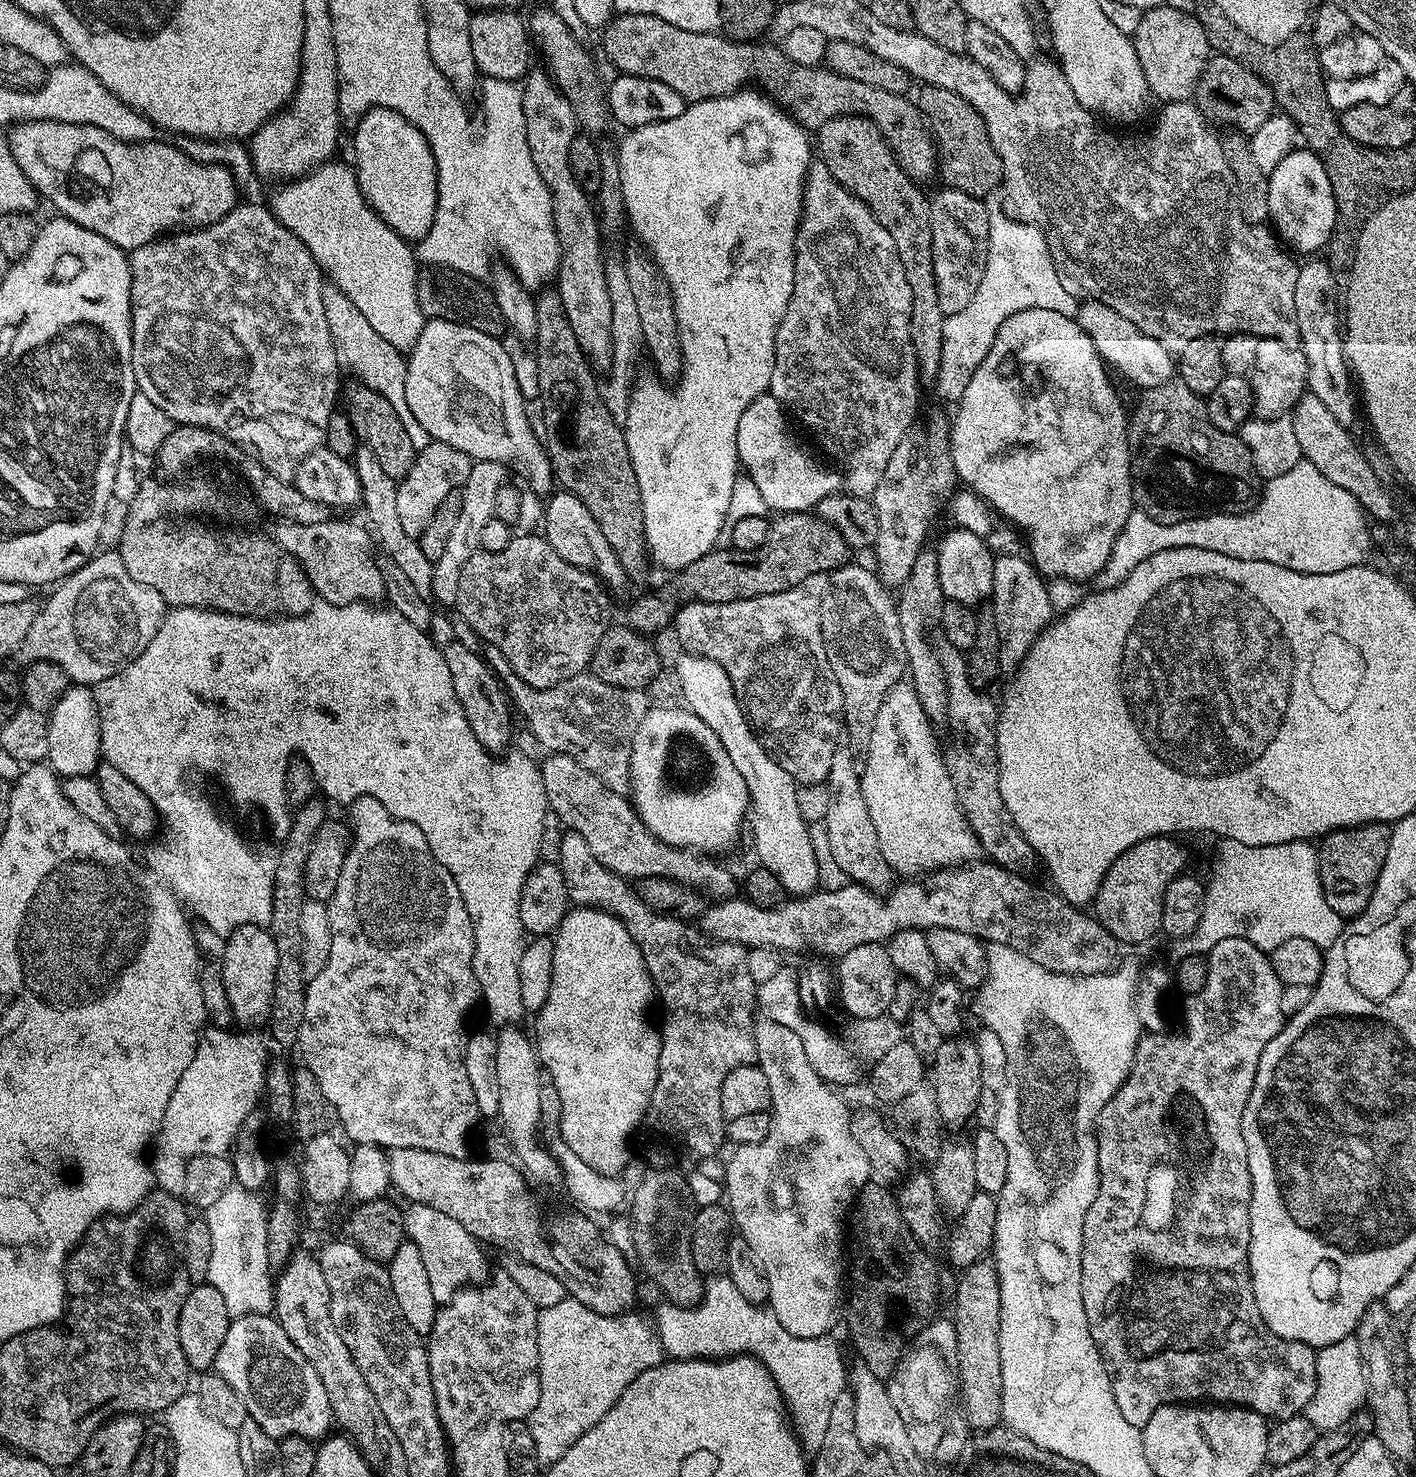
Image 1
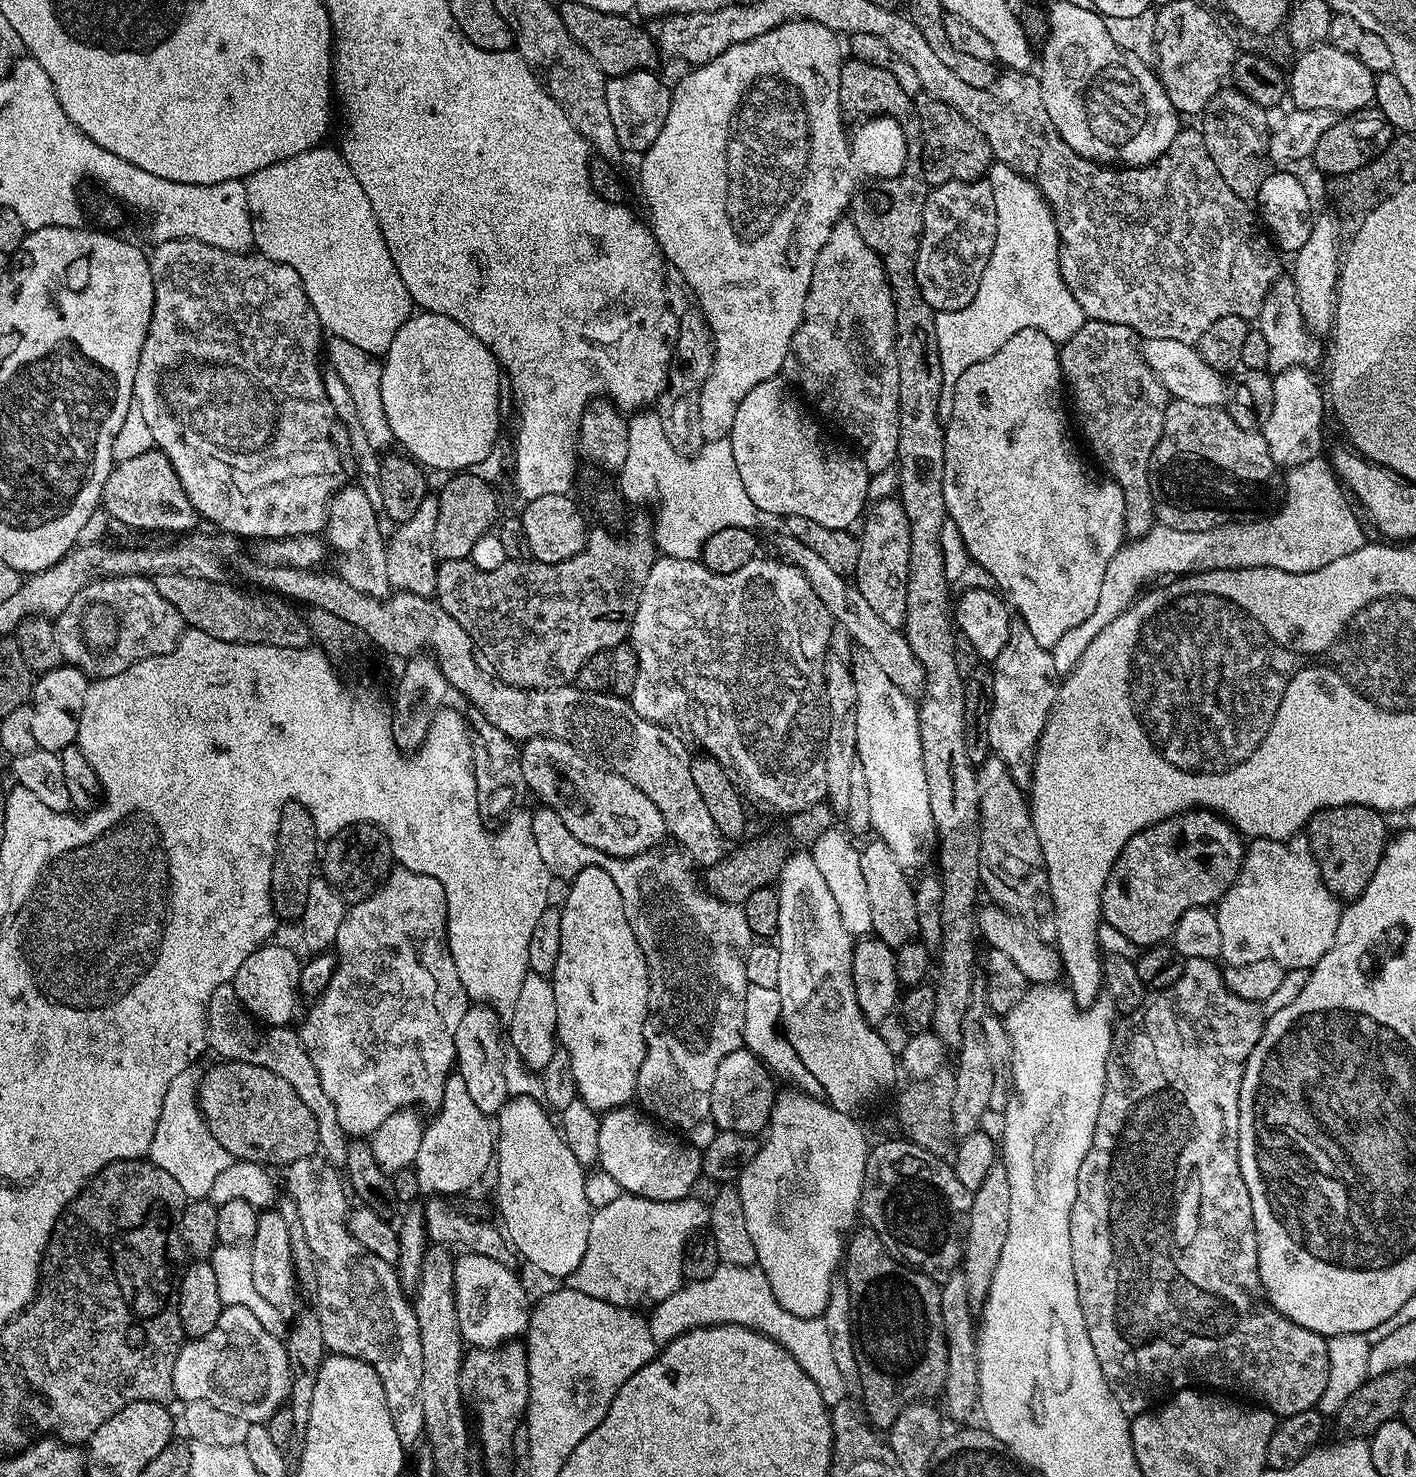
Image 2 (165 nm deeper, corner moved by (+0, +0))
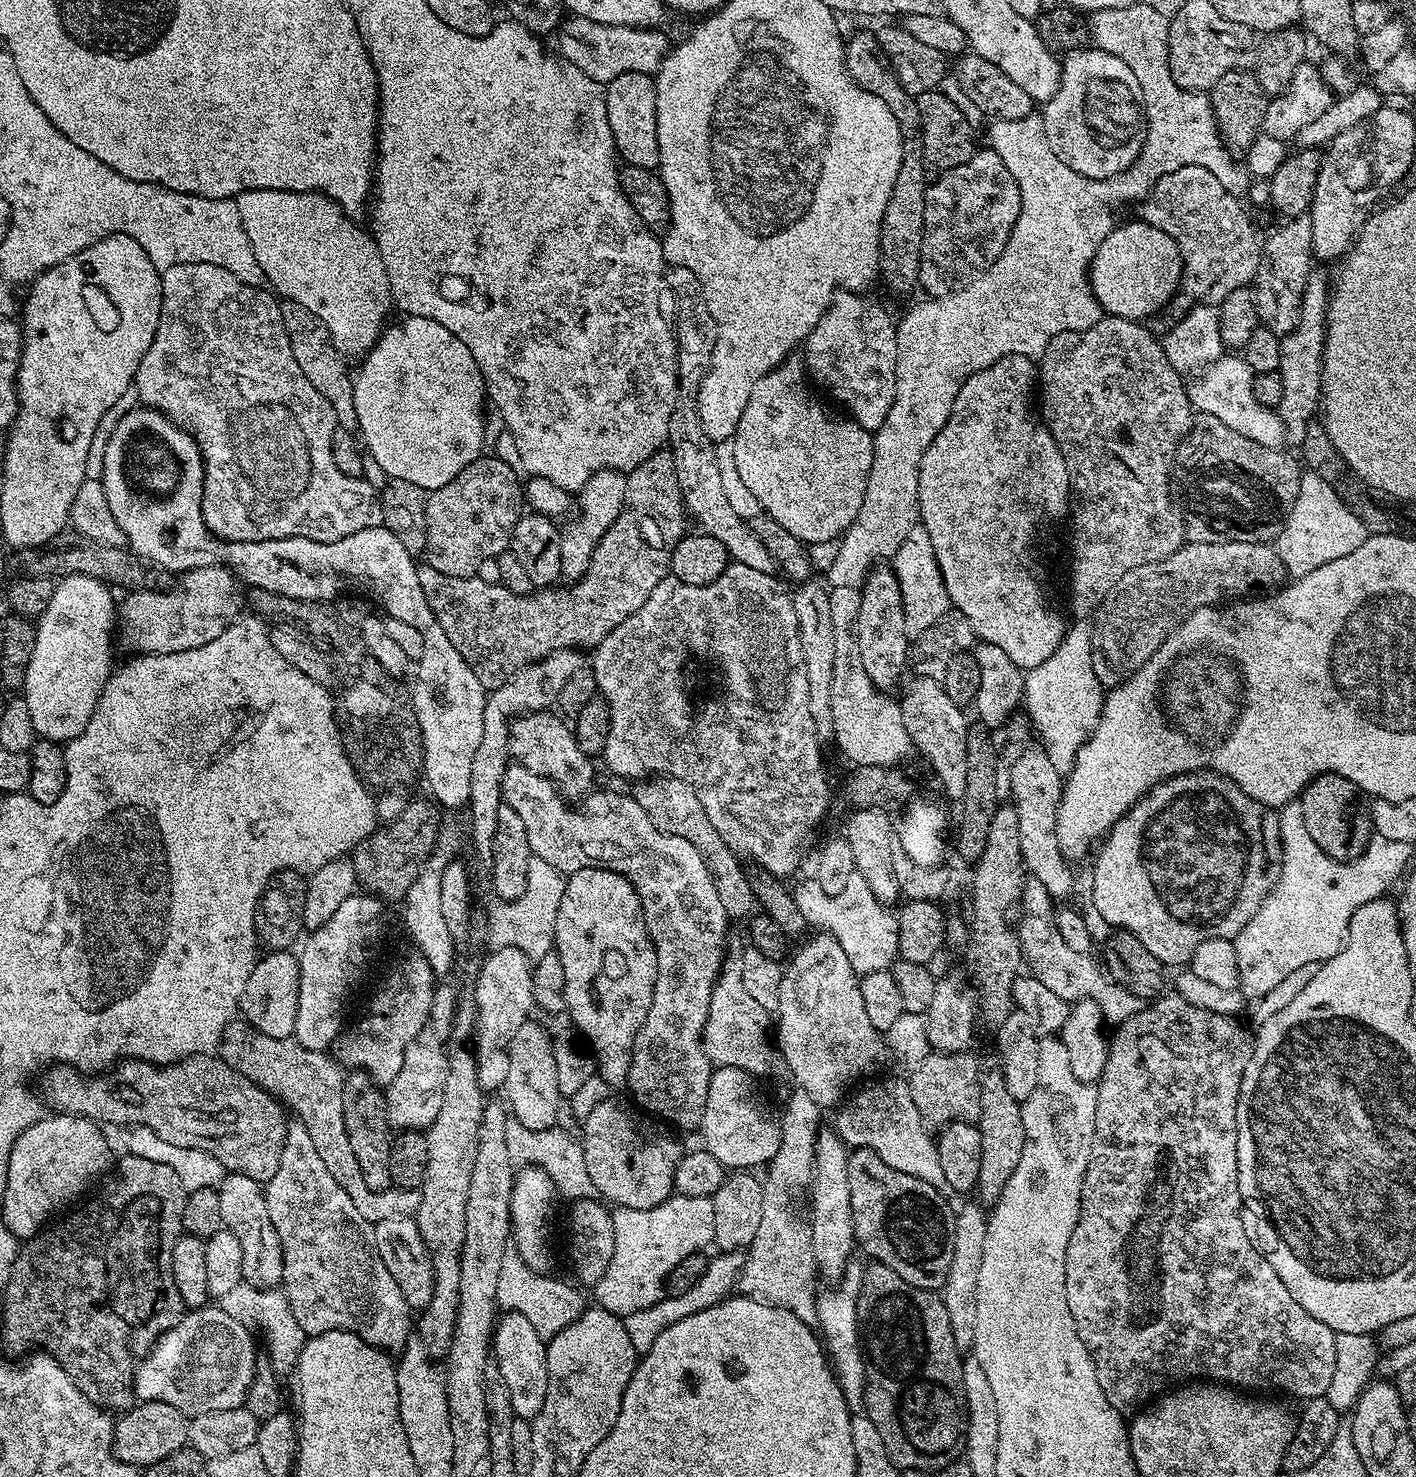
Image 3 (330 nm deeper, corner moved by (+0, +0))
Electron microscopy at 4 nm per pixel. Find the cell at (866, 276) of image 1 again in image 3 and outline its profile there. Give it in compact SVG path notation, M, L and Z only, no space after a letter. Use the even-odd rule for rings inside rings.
M837 291L828 311L804 339L802 351L807 375L815 383L817 380L858 426L875 434L882 422L886 422L886 414L890 414L890 406L896 400L896 324L888 317L887 310L878 301L871 300L868 294Z

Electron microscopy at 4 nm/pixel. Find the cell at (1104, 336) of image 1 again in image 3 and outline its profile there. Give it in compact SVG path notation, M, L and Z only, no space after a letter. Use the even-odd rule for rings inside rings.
M1225 354L1203 369L1193 384L1191 381L1187 385L1188 397L1197 413L1218 418L1218 422L1226 422L1230 430L1238 430L1238 434L1254 442L1262 442L1262 446L1280 448L1286 440L1284 423L1277 409L1262 406L1262 402L1254 398L1252 377L1253 372L1243 358L1236 354Z

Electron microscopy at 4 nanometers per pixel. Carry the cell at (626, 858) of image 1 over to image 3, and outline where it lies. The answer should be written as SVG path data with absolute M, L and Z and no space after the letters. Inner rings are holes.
M552 710L527 712L524 716L517 716L508 725L510 730L508 750L511 759L517 764L526 766L526 770L544 776L556 785L561 793L569 794L568 792L584 791L587 793L593 787L593 785L591 786L592 779L596 776L595 770L592 769L593 761L576 745L575 731L569 725L567 728L563 722L565 723Z

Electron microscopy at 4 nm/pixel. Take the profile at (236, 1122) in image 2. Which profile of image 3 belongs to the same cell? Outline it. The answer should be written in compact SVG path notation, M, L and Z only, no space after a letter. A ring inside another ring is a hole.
M219 1055L188 1056L184 1060L179 1060L177 1064L165 1065L124 1058L99 1074L88 1075L71 1064L53 1064L43 1069L40 1078L39 1091L47 1103L49 1100L56 1107L53 1109L57 1113L84 1116L88 1120L103 1122L105 1125L141 1124L154 1130L160 1138L173 1143L174 1146L202 1150L218 1158L218 1162L222 1162L222 1166L228 1172L246 1174L246 1178L254 1178L261 1182L274 1178L274 1170L278 1170L278 1162L282 1162L282 1150L290 1123L285 1109L271 1092L259 1088L250 1078L246 1078L225 1060L221 1060Z

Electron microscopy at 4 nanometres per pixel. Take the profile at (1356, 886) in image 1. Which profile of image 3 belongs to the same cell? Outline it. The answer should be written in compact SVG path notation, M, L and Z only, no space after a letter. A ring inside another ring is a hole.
M1327 772L1314 778L1298 797L1302 806L1302 818L1306 818L1306 830L1310 830L1310 838L1322 846L1322 850L1335 860L1353 860L1366 850L1372 841L1372 810L1369 797L1350 778L1342 778L1342 774Z

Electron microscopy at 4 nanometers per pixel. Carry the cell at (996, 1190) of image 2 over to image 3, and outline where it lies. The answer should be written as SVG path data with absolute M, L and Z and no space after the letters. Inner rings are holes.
M999 1070L985 1071L980 1077L980 1118L978 1127L982 1134L982 1167L978 1169L978 1182L974 1189L979 1203L994 1206L1002 1194L1018 1158L1022 1158L1022 1146L1026 1142L1026 1130L1022 1126L1022 1104L1006 1090L1006 1078Z

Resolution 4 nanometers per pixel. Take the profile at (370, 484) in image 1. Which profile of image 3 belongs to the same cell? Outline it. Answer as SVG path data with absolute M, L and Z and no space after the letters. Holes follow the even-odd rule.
M280 300L280 313L286 334L290 338L290 350L294 350L294 358L298 358L298 366L302 366L302 374L306 374L310 386L334 406L336 423L340 426L352 426L356 423L356 411L354 410L354 383L353 373L348 373L345 357L334 346L326 326L322 326L322 318L318 314L310 314L306 306L298 306L293 300Z

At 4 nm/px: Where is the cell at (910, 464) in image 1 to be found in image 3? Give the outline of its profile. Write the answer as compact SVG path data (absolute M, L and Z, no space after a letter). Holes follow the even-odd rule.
M876 566L868 573L860 588L862 607L858 610L856 641L860 655L860 668L866 670L870 682L881 690L892 690L904 672L908 660L910 633L906 626L906 614L902 606L902 590L898 586L896 572L891 566Z

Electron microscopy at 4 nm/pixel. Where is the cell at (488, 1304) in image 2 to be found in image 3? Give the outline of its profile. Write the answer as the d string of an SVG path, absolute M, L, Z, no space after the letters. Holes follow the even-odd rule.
M505 1311L497 1319L492 1333L492 1350L495 1371L502 1374L506 1382L506 1390L510 1390L510 1406L513 1417L531 1421L542 1410L542 1402L546 1402L546 1386L548 1385L548 1367L546 1358L548 1349L545 1337L530 1326L526 1318L517 1312Z

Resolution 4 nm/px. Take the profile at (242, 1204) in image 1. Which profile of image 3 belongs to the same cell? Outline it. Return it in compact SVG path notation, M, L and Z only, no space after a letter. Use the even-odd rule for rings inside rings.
M241 1282L234 1286L234 1290L227 1291L219 1297L218 1306L230 1318L247 1324L264 1335L264 1344L268 1347L267 1363L272 1365L272 1371L277 1374L291 1373L295 1364L300 1360L300 1352L304 1348L305 1334L302 1326L294 1322L294 1314L290 1310L290 1302L285 1299L283 1291L276 1288L255 1288Z

